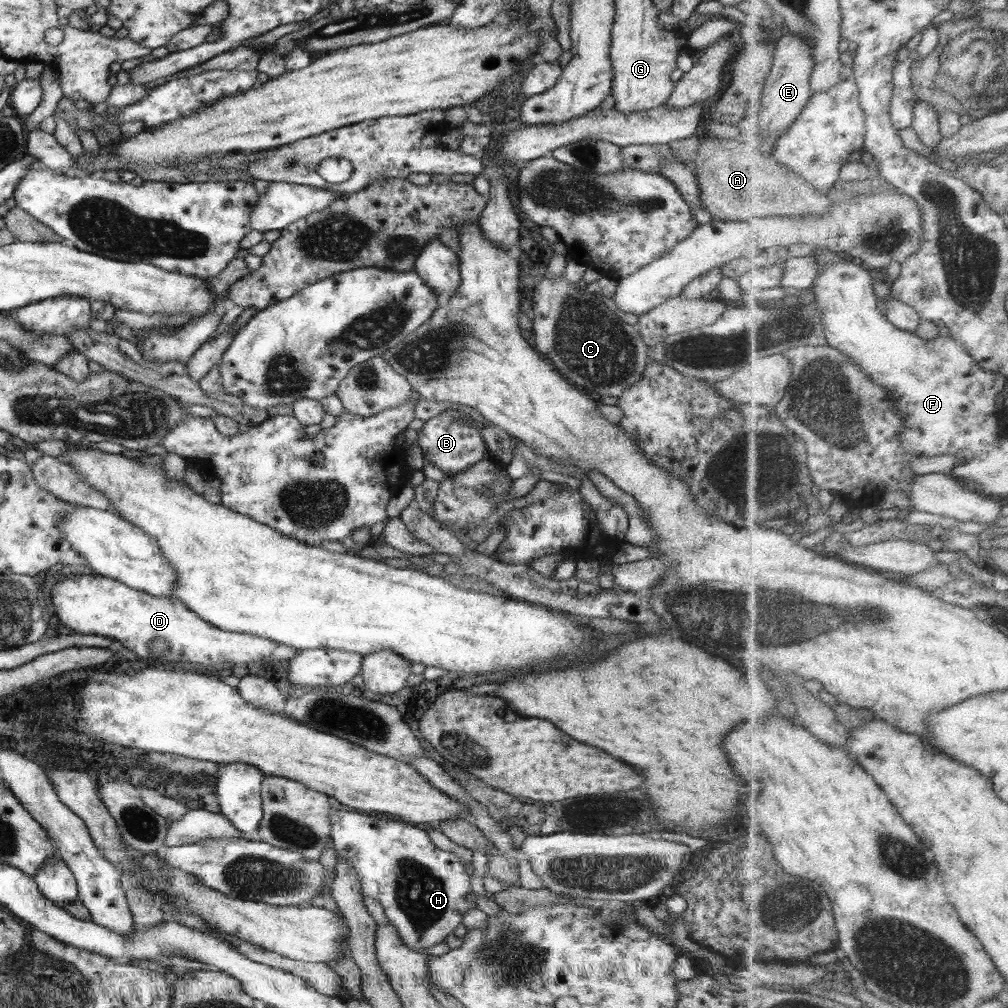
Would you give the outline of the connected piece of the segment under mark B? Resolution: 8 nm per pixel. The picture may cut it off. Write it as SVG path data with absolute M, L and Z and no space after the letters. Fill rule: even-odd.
M444 410L442 414L434 416L434 418L430 418L424 423L422 429L416 432L416 441L422 449L424 460L438 466L444 474L452 475L456 472L465 471L468 467L487 458L489 450L486 448L480 430L479 423L471 418L462 417L459 410Z

